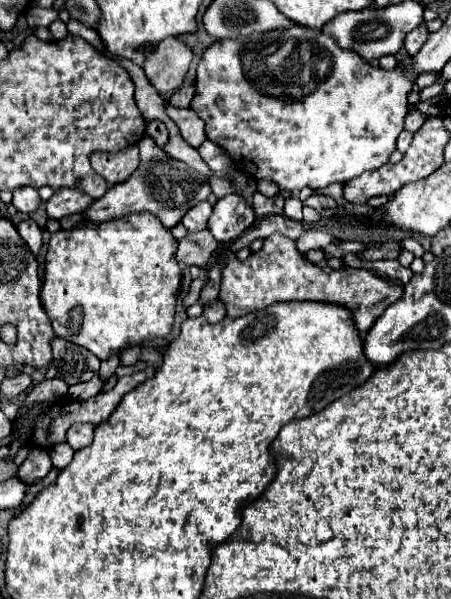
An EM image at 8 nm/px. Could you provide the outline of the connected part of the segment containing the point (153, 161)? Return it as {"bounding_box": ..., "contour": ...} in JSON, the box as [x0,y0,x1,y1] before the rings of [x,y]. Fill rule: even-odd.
{"bounding_box":[87,136,211,228],"contour":[[[143,136],[143,140],[139,142],[139,150],[141,150],[141,164],[139,168],[133,172],[133,176],[121,184],[115,184],[111,190],[105,192],[105,196],[101,196],[99,200],[95,200],[89,208],[87,208],[87,218],[89,220],[111,220],[111,218],[121,218],[133,212],[151,212],[153,216],[157,216],[161,220],[161,224],[165,228],[175,226],[189,208],[193,208],[195,204],[199,204],[201,200],[207,200],[211,194],[211,186],[209,186],[209,178],[189,166],[185,166],[179,160],[169,158],[149,136]]]}

